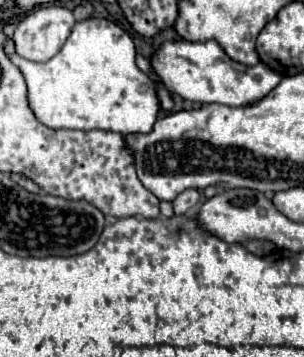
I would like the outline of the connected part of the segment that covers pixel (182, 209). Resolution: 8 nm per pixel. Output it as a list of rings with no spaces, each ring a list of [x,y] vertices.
[[[188,188],[188,190],[184,190],[182,194],[178,194],[176,198],[174,198],[174,214],[176,216],[182,216],[182,214],[186,214],[190,208],[194,208],[196,204],[198,204],[198,200],[200,200],[200,194],[198,194],[198,190],[194,190],[194,188]]]

